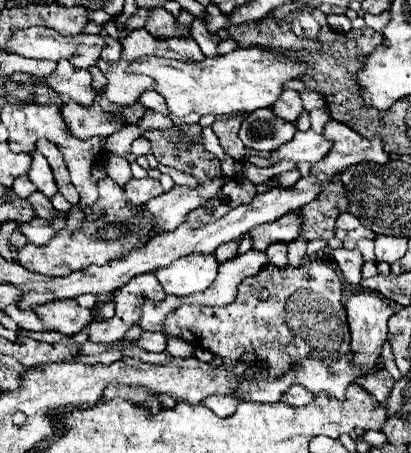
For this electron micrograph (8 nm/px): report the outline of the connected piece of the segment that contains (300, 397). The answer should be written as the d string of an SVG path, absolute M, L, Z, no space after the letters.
M293 385L293 387L289 387L289 389L283 393L281 399L283 399L287 405L303 407L303 405L307 405L307 401L313 399L313 393L307 393L305 389L299 389L297 385Z

